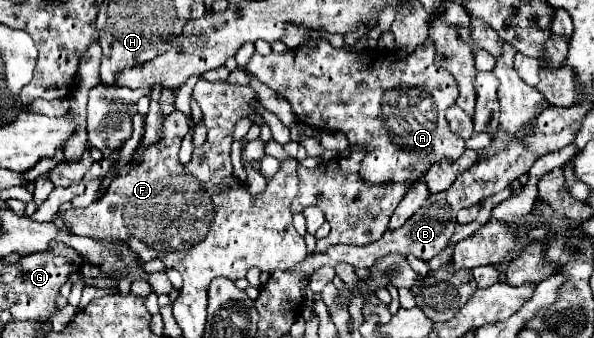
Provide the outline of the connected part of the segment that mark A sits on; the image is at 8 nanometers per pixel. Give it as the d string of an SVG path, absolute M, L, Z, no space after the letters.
M318 42L318 48L310 54L302 50L290 50L284 54L254 54L246 70L262 84L270 86L276 94L284 96L296 114L296 118L318 130L340 130L348 136L352 148L366 152L364 164L360 164L360 178L366 184L392 184L392 182L416 182L440 160L458 160L466 150L466 140L454 134L446 122L446 108L456 102L458 86L454 76L434 66L434 46L430 42L420 44L408 58L400 60L394 54L350 54L346 50L332 48L328 42Z

